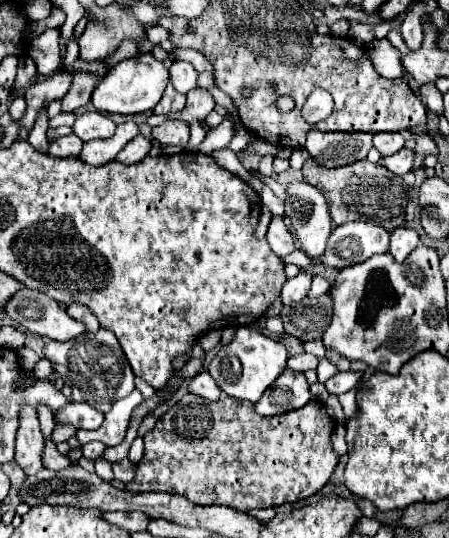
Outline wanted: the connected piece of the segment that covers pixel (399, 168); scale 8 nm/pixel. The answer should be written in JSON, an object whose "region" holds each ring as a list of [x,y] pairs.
{"region":[[[403,148],[397,154],[391,154],[389,158],[381,158],[381,164],[393,174],[403,176],[413,168],[413,152],[409,148]]]}

